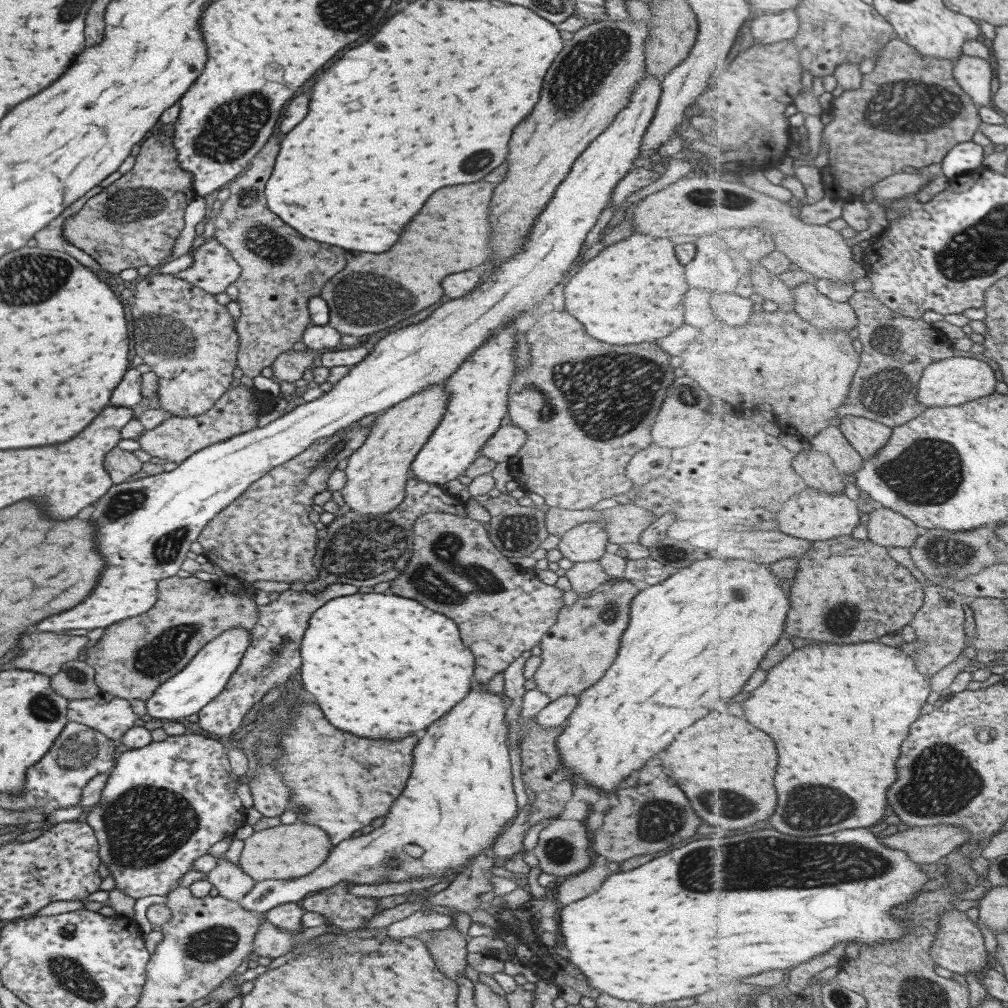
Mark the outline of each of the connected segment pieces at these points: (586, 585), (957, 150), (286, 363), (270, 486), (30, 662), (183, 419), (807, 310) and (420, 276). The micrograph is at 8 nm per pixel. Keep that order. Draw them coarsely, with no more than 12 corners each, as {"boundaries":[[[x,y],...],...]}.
{"boundaries":[[[597,560],[573,562],[565,570],[578,597],[610,580]],[[957,144],[944,158],[943,174],[951,178],[980,170],[983,146]],[[310,349],[281,352],[272,376],[293,383],[309,371]],[[370,425],[271,468],[202,527],[202,555],[246,582],[317,578],[307,519]],[[31,634],[11,668],[53,677],[87,636]],[[239,384],[199,416],[169,416],[135,439],[180,463],[257,426],[269,393]],[[805,282],[793,292],[794,310],[817,328],[850,331],[855,307]],[[489,182],[439,188],[389,252],[347,252],[328,326],[387,334],[489,254]]]}

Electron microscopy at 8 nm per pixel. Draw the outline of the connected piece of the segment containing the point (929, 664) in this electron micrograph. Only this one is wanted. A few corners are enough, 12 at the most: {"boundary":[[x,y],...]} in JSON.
{"boundary":[[928,583],[911,624],[927,678],[968,650],[965,596]]}

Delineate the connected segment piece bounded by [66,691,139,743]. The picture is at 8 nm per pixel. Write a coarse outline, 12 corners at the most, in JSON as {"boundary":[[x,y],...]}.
{"boundary":[[99,692],[66,702],[67,721],[118,743],[139,718]]}

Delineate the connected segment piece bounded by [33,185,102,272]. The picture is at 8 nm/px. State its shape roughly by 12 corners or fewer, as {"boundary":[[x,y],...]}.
{"boundary":[[102,187],[91,188],[60,216],[33,234],[37,248],[67,254],[97,272],[100,266],[63,238],[63,220],[78,212]]}

